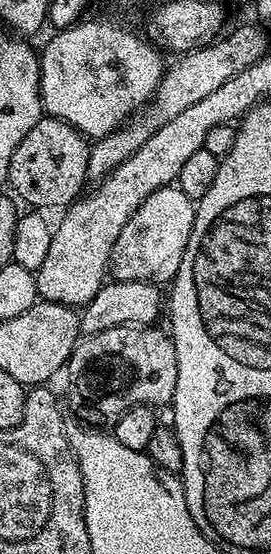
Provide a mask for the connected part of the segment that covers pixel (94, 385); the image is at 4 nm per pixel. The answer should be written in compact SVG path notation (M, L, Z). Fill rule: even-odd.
M119 325L85 336L72 352L67 373L66 405L73 418L89 427L112 427L130 407L171 402L178 383L178 355L171 336L160 327Z

